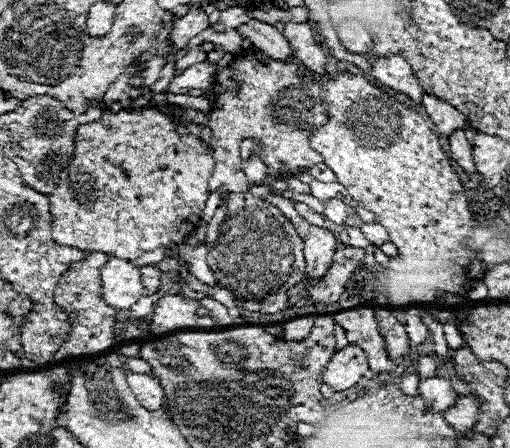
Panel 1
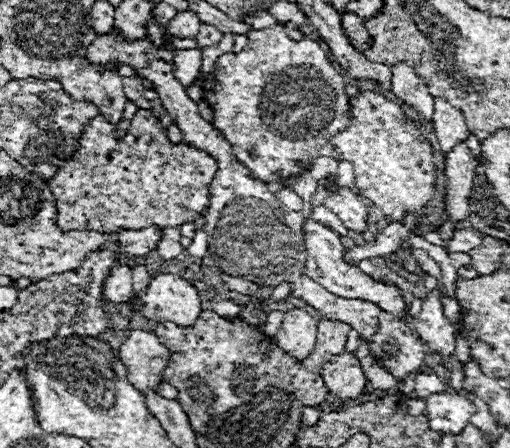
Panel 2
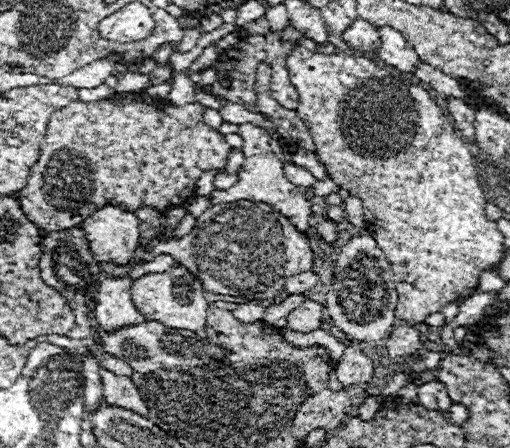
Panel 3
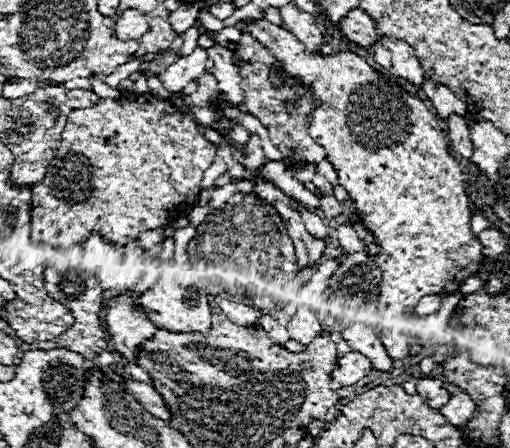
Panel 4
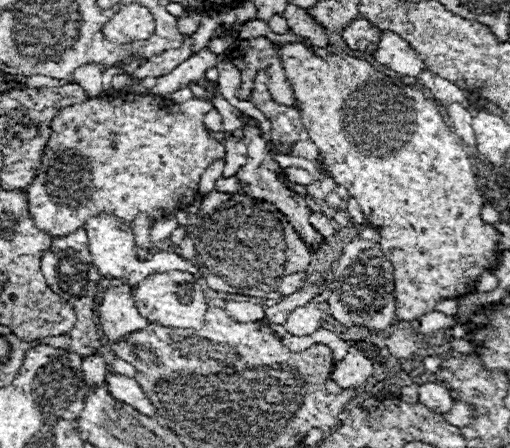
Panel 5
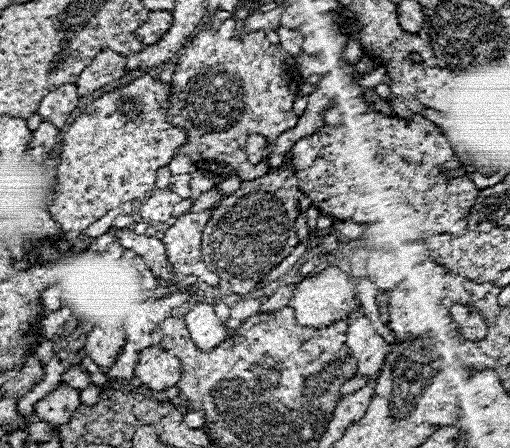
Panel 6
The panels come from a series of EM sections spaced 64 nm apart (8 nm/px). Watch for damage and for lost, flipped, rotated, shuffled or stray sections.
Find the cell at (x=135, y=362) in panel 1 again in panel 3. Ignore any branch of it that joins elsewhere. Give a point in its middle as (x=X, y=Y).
(x=111, y=364)

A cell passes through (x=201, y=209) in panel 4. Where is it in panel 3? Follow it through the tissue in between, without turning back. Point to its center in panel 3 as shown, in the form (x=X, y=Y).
(x=262, y=180)

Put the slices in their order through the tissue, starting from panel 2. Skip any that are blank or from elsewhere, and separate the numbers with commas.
2, 6, 1, 4, 5, 3

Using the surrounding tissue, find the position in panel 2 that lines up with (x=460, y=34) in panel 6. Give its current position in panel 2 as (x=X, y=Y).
(x=56, y=24)

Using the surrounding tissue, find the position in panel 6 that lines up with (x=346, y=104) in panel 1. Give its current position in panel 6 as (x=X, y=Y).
(x=160, y=96)

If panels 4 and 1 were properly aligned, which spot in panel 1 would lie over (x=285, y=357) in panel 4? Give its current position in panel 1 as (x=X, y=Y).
(x=278, y=350)

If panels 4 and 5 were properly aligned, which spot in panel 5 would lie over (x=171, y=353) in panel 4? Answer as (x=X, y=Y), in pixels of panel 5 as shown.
(x=164, y=349)

